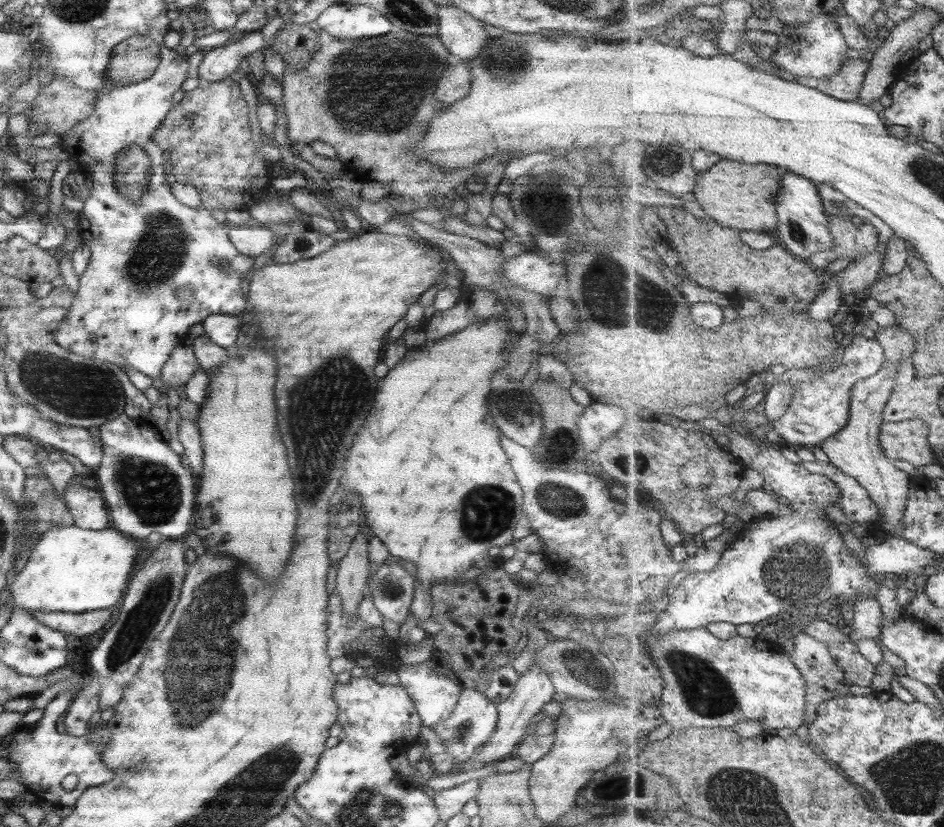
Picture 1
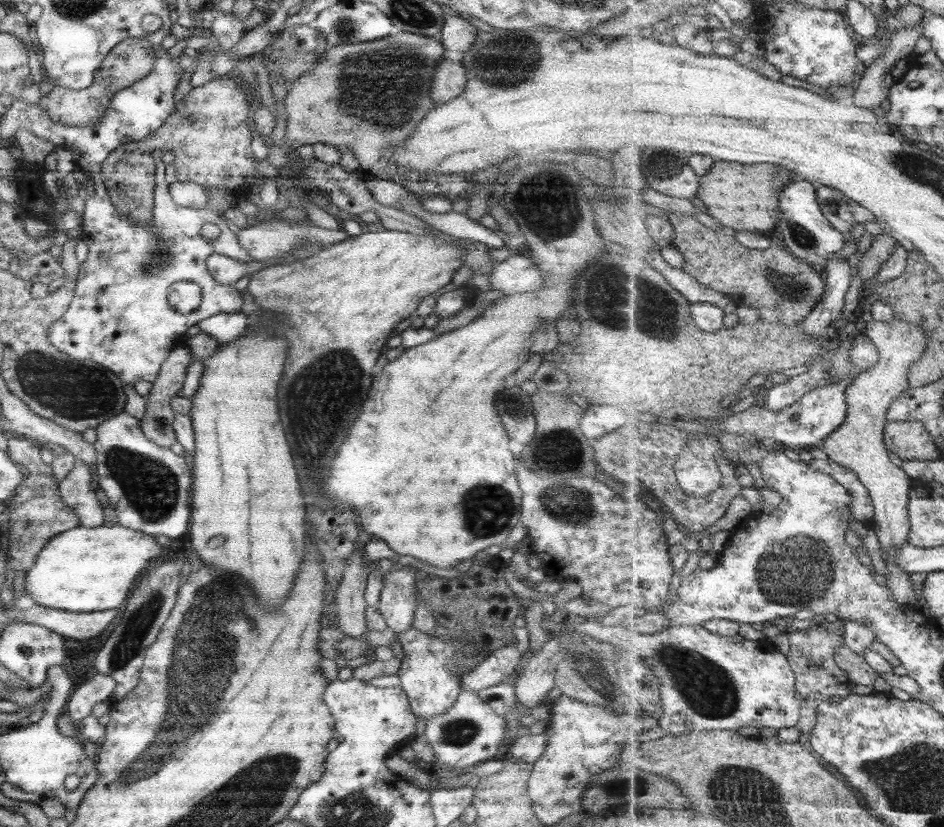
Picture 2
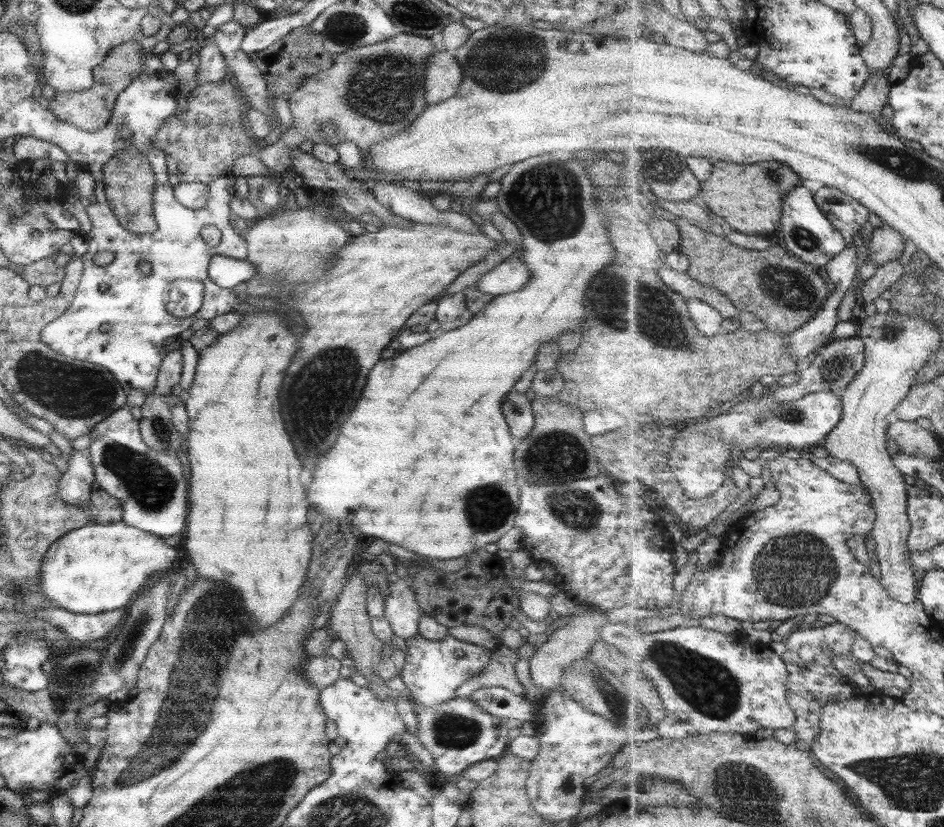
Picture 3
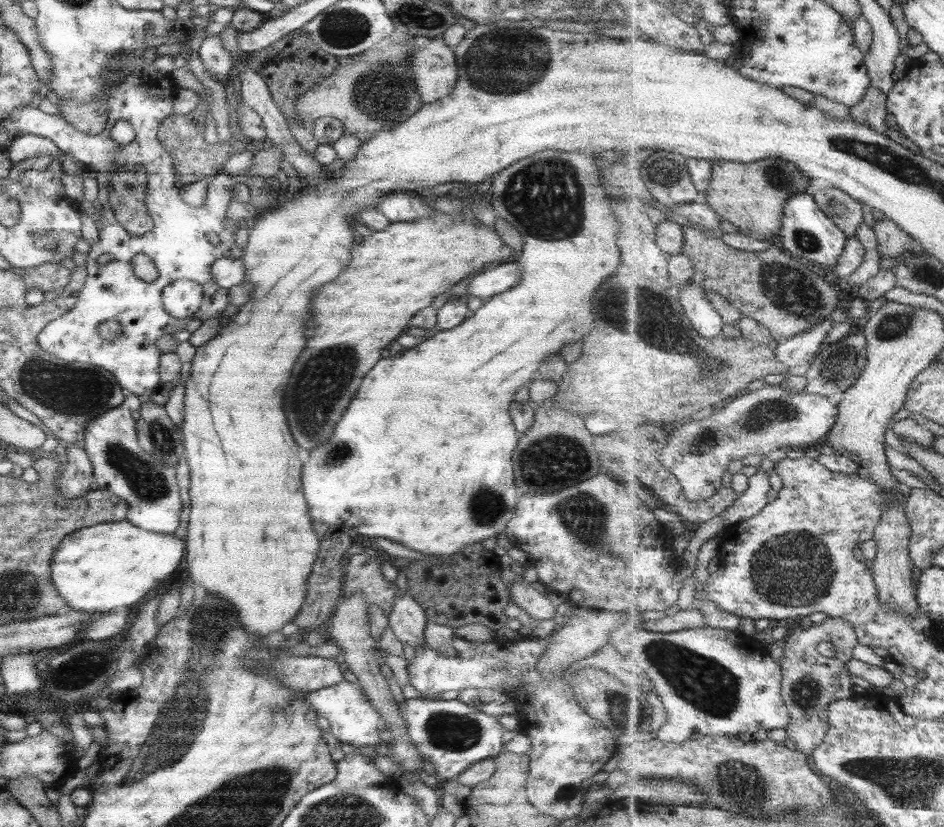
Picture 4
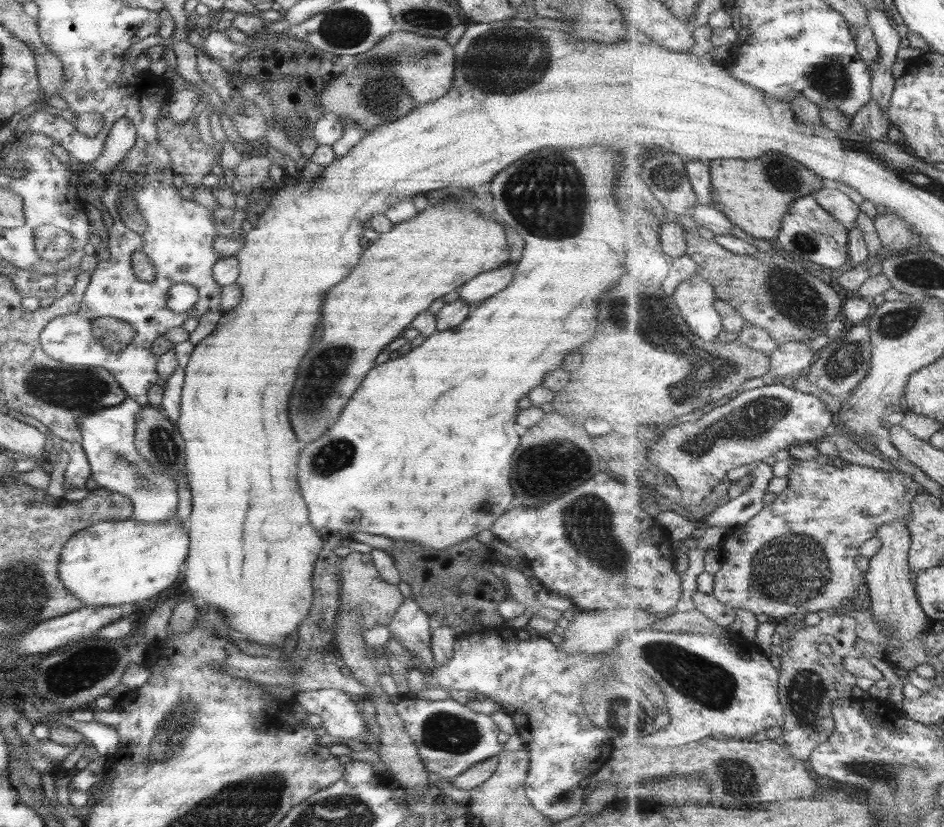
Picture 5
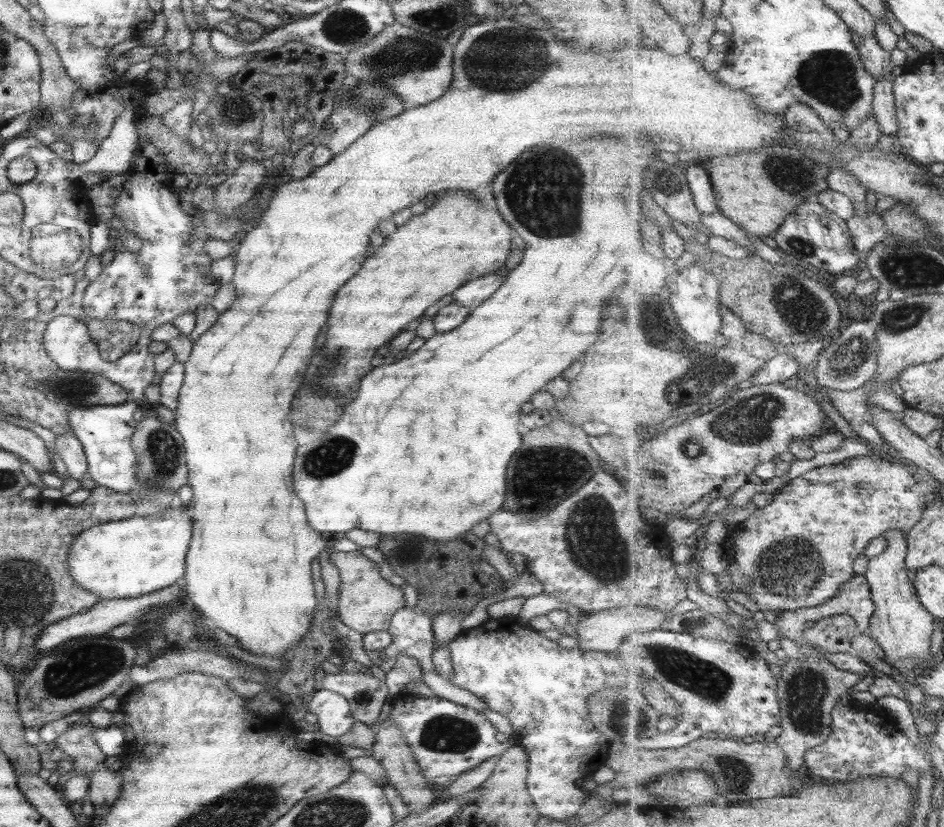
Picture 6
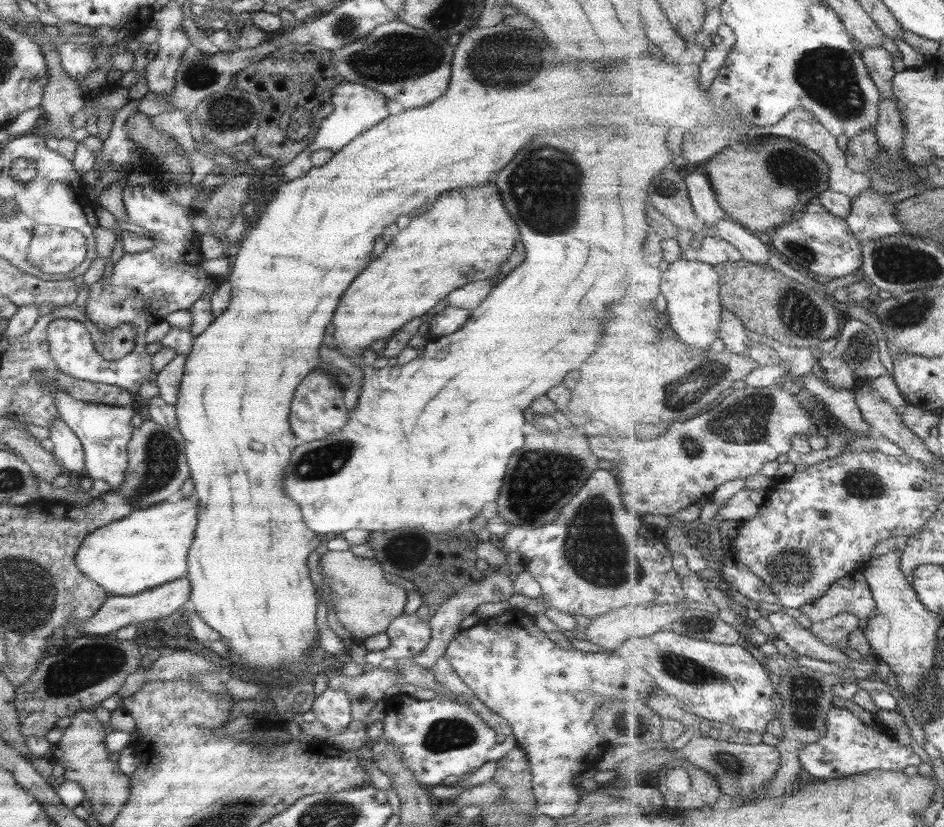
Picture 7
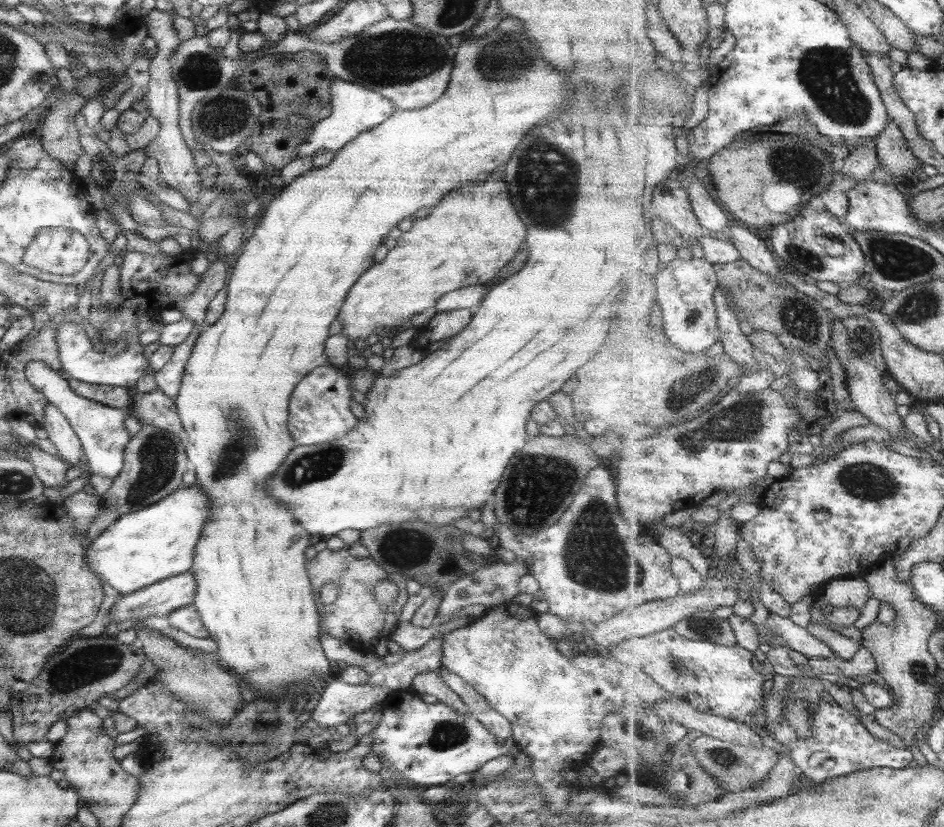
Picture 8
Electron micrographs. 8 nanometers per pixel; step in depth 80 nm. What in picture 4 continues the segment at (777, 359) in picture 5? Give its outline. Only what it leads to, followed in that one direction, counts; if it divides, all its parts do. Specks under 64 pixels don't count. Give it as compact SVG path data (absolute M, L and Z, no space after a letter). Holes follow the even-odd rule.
M825 318L811 330L798 334L793 338L781 340L776 348L776 355L779 362L788 366L795 372L803 371L816 360L817 354L822 349L825 336L831 332L835 323Z

